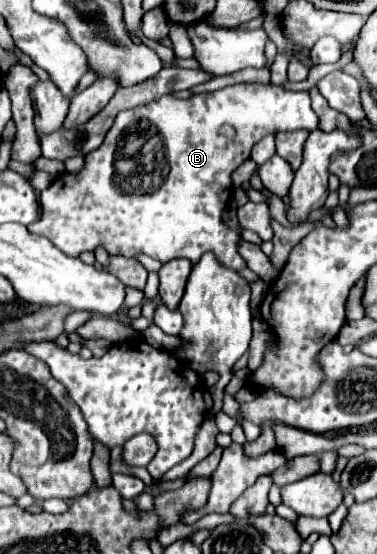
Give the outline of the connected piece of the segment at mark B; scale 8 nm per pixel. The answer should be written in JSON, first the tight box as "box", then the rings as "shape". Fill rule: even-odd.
{"box":[28,84,318,272],"shape":[[[234,84],[210,94],[196,94],[188,100],[178,100],[168,94],[146,106],[124,110],[116,116],[102,146],[84,158],[84,170],[74,174],[62,172],[58,186],[48,186],[40,194],[42,214],[28,230],[46,236],[56,248],[74,258],[86,250],[94,252],[100,246],[110,256],[136,258],[138,254],[146,254],[162,264],[174,258],[188,258],[196,264],[204,252],[212,252],[222,266],[238,272],[242,266],[246,268],[246,262],[238,254],[240,234],[232,232],[222,222],[222,210],[232,194],[230,174],[250,158],[252,146],[266,134],[300,128],[308,132],[318,128],[308,92],[284,90],[274,84]]]}

